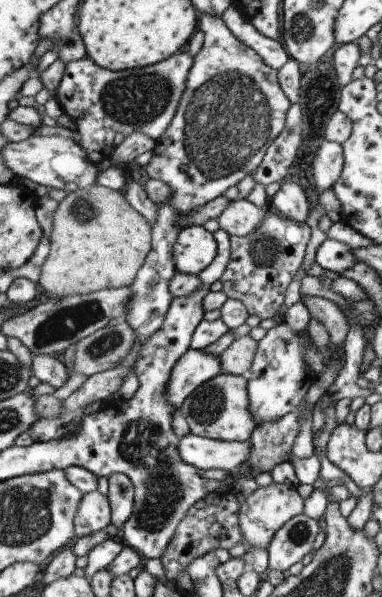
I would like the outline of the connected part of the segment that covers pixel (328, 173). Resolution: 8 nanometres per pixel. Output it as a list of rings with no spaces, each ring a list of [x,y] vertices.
[[[329,140],[318,149],[312,165],[316,186],[321,192],[333,189],[340,180],[345,167],[343,145]]]

